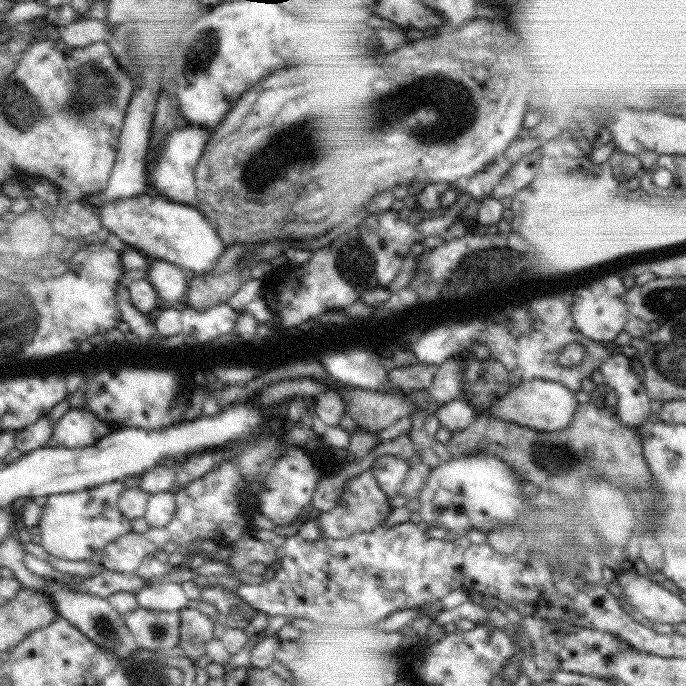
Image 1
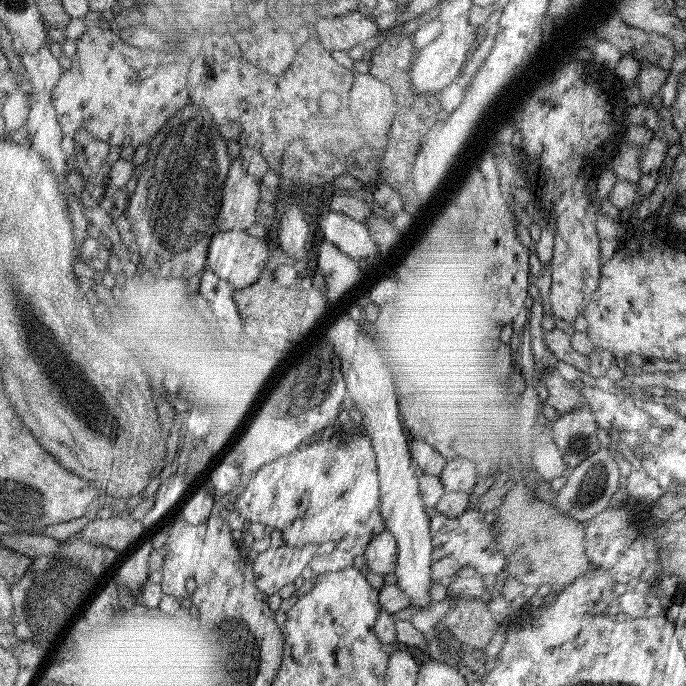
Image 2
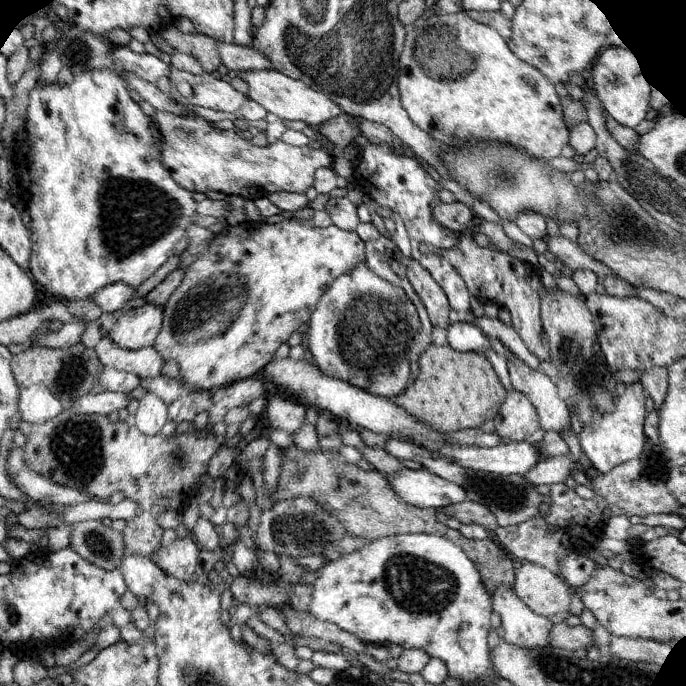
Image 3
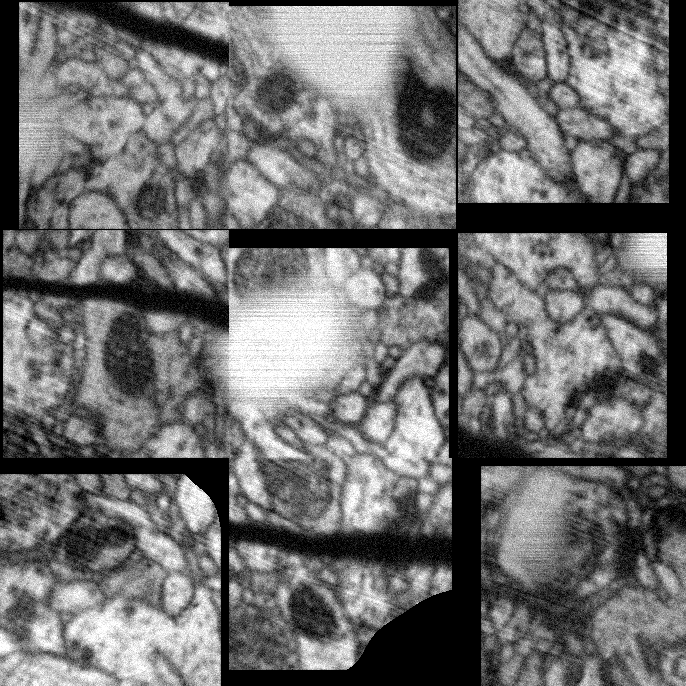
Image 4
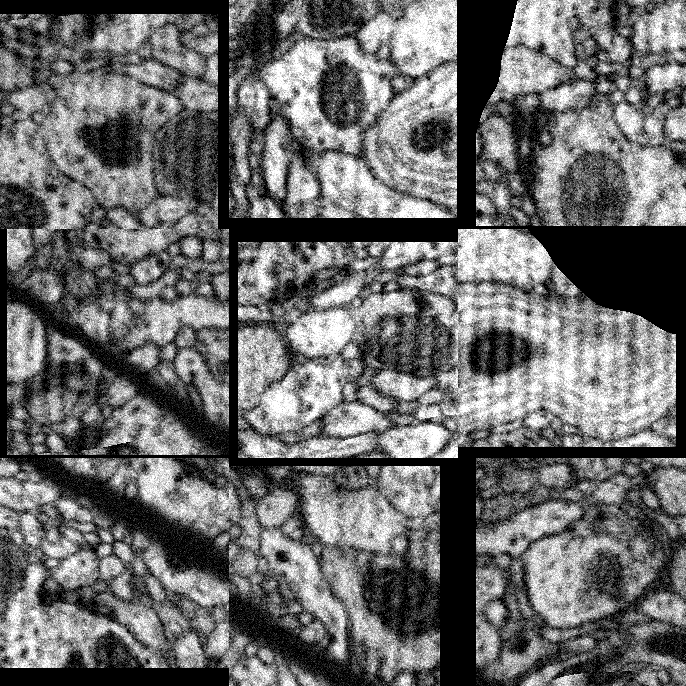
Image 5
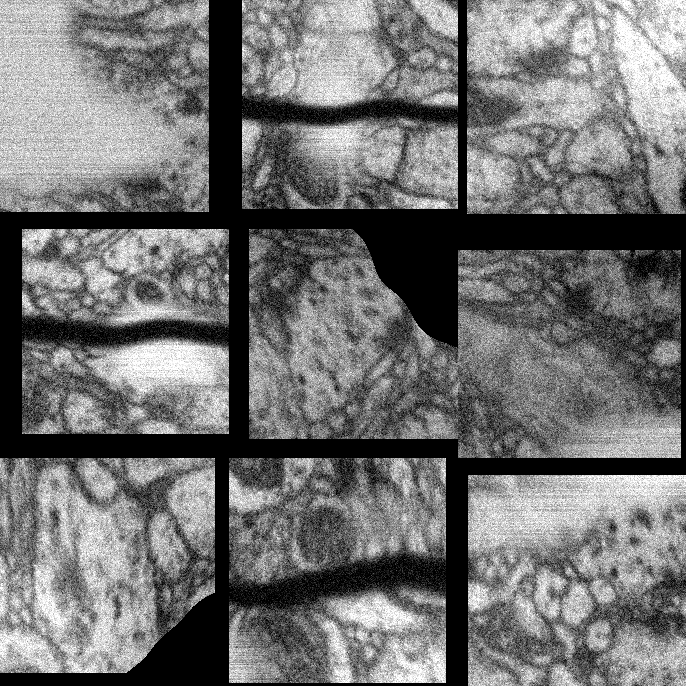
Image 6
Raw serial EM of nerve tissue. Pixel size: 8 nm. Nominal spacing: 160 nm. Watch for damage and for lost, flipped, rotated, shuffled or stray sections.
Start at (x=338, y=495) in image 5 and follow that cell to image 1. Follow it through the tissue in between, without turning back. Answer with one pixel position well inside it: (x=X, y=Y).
(x=547, y=406)

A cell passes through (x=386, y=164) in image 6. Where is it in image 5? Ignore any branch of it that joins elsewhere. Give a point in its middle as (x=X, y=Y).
(x=323, y=334)

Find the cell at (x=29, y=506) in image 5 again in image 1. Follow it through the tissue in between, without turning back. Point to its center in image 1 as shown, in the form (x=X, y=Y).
(x=169, y=597)

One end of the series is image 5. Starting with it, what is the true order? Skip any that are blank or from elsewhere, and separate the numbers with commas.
5, 4, 1, 2, 6, 3

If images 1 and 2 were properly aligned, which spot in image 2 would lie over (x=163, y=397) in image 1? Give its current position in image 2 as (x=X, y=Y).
(x=358, y=465)

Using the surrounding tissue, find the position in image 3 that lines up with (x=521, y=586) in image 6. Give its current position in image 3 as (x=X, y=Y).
(x=397, y=225)

